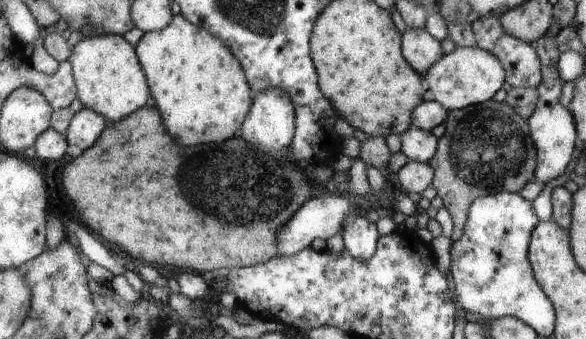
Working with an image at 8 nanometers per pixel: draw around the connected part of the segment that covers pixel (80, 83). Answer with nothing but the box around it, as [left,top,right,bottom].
[69,35,151,123]

